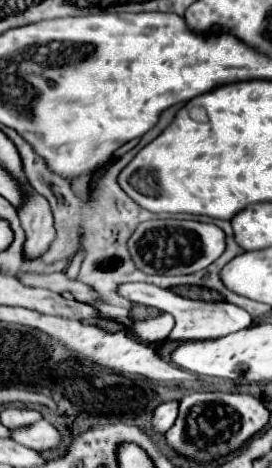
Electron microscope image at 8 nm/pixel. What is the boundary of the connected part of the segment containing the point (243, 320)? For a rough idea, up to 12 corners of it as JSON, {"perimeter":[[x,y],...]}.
{"perimeter":[[148,283],[117,293],[175,317],[171,341],[217,339],[253,325],[227,301],[191,301]]}

